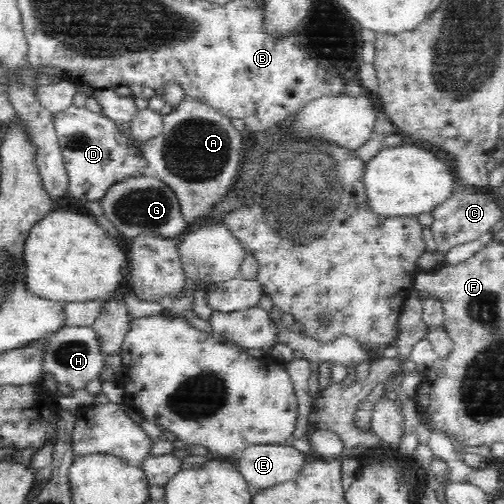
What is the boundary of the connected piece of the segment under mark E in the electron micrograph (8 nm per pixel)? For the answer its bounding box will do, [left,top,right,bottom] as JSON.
[238,443,306,491]

